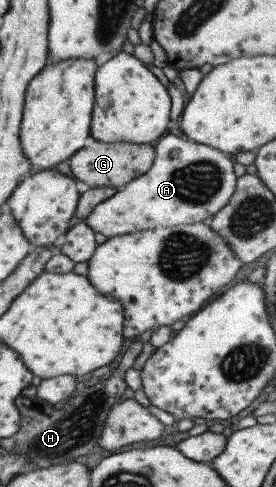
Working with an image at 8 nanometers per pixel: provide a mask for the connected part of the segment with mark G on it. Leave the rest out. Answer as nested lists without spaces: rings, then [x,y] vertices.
[[[95,139],[92,144],[82,148],[70,159],[72,174],[86,183],[89,188],[113,187],[123,189],[138,179],[146,175],[154,166],[157,155],[157,148],[150,144],[139,144],[131,142],[106,143]]]

